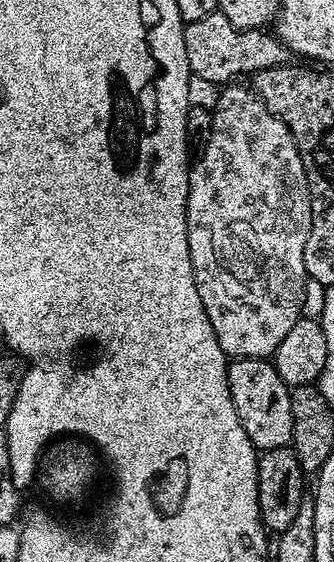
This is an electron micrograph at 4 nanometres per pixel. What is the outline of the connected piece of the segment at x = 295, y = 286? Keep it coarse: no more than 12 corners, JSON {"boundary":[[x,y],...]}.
{"boundary":[[221,92],[188,174],[218,347],[271,358],[304,309],[312,193],[286,123]]}

